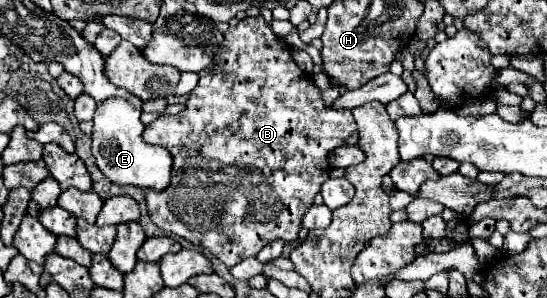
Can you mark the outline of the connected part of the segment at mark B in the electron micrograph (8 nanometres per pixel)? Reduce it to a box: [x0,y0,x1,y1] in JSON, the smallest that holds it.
[142,16,358,268]

